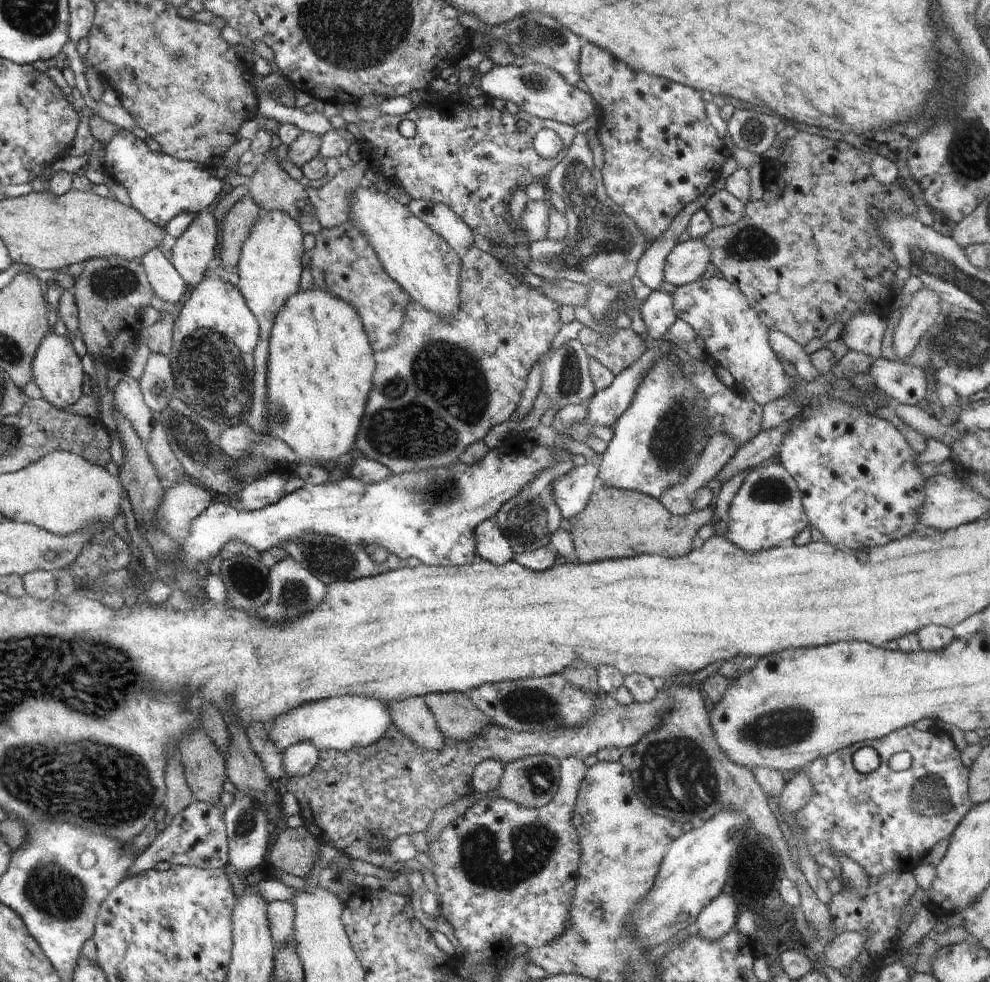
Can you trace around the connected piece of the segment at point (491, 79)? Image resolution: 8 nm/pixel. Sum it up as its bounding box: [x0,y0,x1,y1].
[479,62,597,127]

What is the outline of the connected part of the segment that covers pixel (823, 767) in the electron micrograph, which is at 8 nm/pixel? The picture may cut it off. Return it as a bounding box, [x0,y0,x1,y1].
[794,725,974,884]

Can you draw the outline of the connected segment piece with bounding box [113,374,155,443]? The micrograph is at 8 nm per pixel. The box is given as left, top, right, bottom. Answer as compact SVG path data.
M126 374L114 387L113 393L114 410L131 422L138 436L146 443L155 423L154 412L144 402L139 381Z

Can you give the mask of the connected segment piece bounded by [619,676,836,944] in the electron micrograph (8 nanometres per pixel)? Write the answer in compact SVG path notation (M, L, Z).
M674 676L666 680L665 686L658 690L658 694L664 696L667 702L663 720L659 720L653 731L644 733L643 738L638 743L622 749L619 760L622 766L627 768L632 775L636 796L657 815L669 818L671 821L680 823L681 825L690 824L690 826L694 827L703 825L722 809L731 807L732 809L741 811L754 828L759 833L767 836L775 846L777 853L780 855L786 878L790 879L798 889L800 895L799 907L804 913L809 926L813 928L812 932L816 932L818 938L824 944L830 942L836 934L831 930L831 917L829 916L828 907L816 896L816 893L808 884L804 873L801 871L799 864L790 855L788 843L786 843L786 839L784 839L778 825L780 818L776 818L776 815L772 813L768 805L767 796L755 779L753 772L749 768L730 760L716 742L709 721L709 711L704 707L704 701L702 700L699 688L692 688L688 684L680 683L678 682L678 677Z

